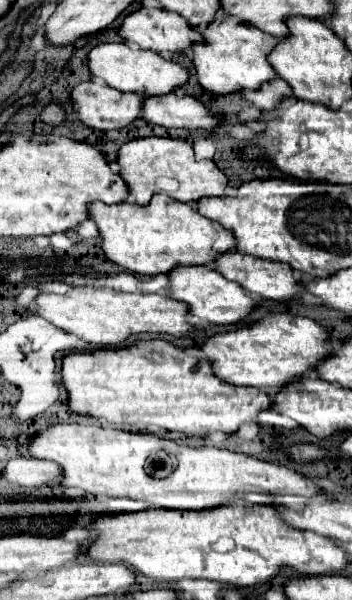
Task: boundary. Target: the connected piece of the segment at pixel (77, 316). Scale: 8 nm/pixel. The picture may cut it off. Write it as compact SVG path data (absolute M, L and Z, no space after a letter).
M81 284L73 286L63 296L53 292L41 292L37 294L35 304L37 304L37 316L101 348L123 346L135 340L137 338L135 334L145 334L145 332L149 334L165 332L173 336L183 336L189 330L193 330L193 326L185 320L187 306L163 294L133 294L133 292L117 292L107 286Z

